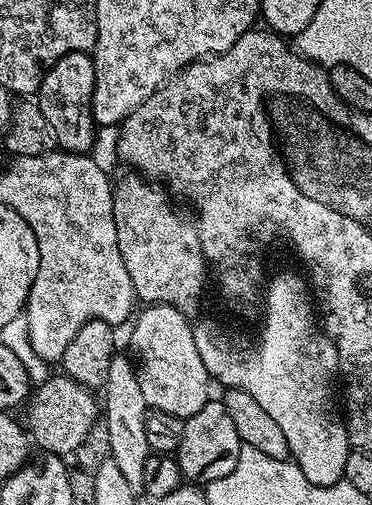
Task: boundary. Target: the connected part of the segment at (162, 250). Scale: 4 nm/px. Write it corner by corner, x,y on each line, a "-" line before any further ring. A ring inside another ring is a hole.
125,172
121,179
116,179
113,188
113,211
115,212
115,236
119,240
119,252
123,256
123,264
127,264
127,276
131,276
131,284
133,285
134,295
138,299
142,298
142,303
156,304
158,306
173,306
176,310
181,310
186,316
193,316
197,310
197,301
201,298
201,293
205,290
205,274
207,278
207,263
205,253
201,250
201,241
199,240
199,232
197,231
196,221
192,217
189,218
185,214
180,214
173,207
174,199
171,197
164,185
158,184
136,172

